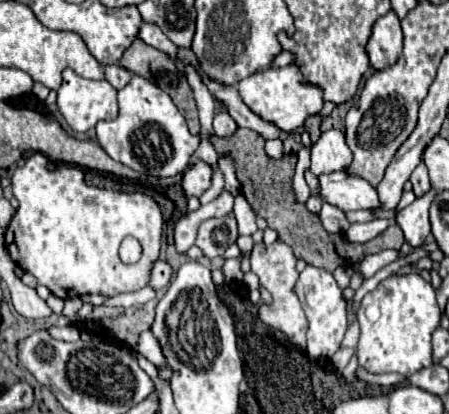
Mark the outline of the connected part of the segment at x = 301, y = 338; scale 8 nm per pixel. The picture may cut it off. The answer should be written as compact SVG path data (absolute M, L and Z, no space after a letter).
M275 242L271 246L265 246L265 244L257 244L251 252L251 272L255 272L259 276L259 282L263 288L267 288L271 292L271 304L265 304L265 302L259 302L257 304L257 310L259 310L259 318L275 328L275 330L281 330L283 334L287 334L291 338L293 344L297 344L299 348L305 348L305 332L307 332L307 318L303 314L303 308L301 308L301 302L295 294L295 284L297 284L297 278L299 278L299 272L295 270L295 254L291 250L291 246L283 244L283 242Z

